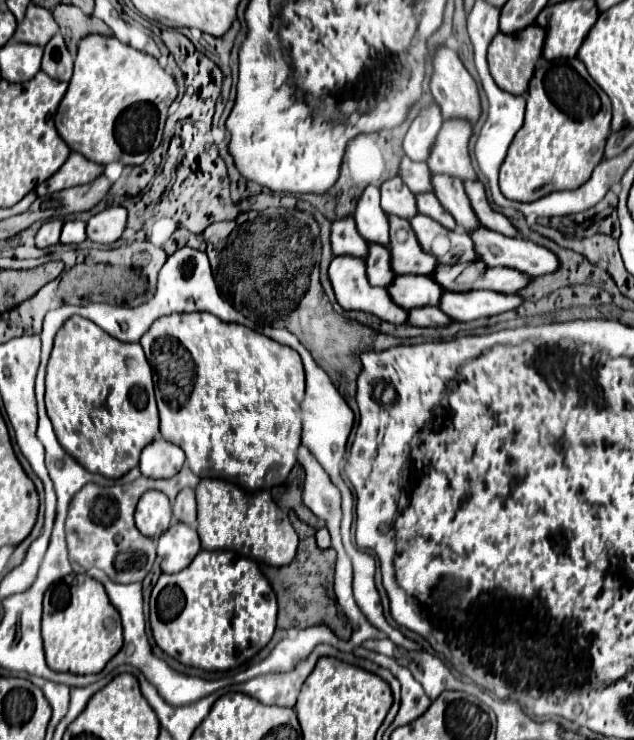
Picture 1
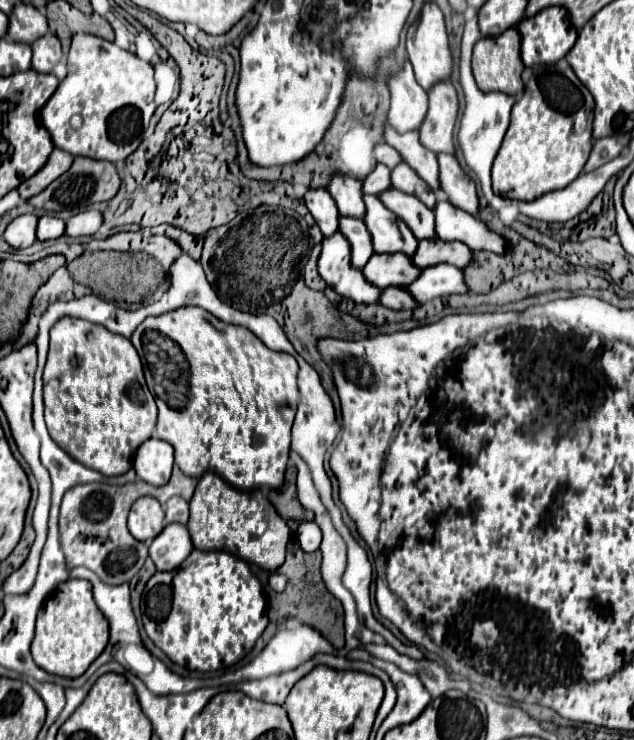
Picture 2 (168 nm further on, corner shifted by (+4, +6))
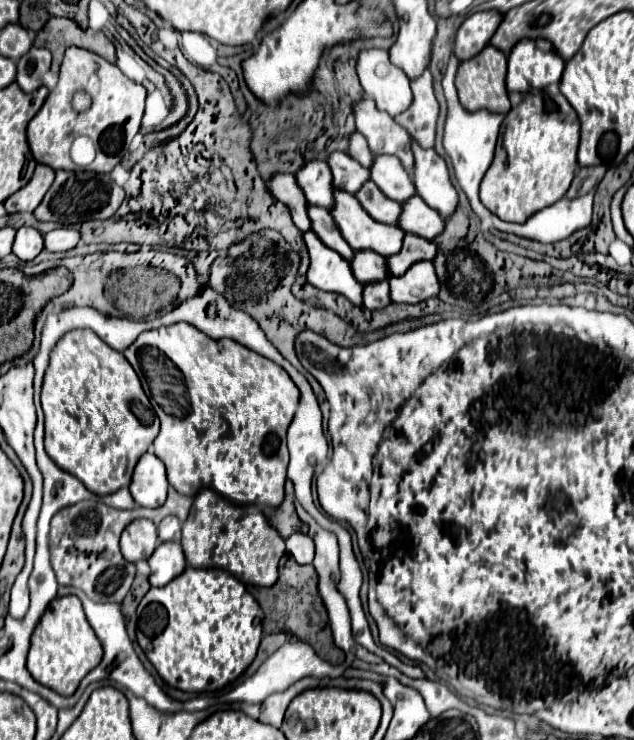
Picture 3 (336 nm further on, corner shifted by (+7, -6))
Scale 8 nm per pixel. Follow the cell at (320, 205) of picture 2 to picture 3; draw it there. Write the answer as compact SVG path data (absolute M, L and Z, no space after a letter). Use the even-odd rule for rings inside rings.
M276 174L274 180L270 180L266 184L272 192L272 196L280 202L284 202L290 208L292 220L294 224L302 230L308 232L310 230L310 216L306 216L306 196L302 192L302 188L298 188L298 182L294 180L294 176L290 174Z

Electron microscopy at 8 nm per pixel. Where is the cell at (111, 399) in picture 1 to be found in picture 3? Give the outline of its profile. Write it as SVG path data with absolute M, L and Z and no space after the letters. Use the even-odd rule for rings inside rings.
M92 330L66 332L54 346L42 384L42 410L46 418L44 444L48 456L98 496L112 494L130 484L136 462L158 434L158 416L142 390L138 374L124 354L104 344Z

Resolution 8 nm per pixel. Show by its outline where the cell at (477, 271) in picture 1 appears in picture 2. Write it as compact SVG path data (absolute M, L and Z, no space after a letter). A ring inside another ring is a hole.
M441 238L435 240L419 240L419 246L415 254L411 256L411 262L417 268L427 268L429 264L453 264L457 268L465 268L471 260L471 250L461 242L445 242Z

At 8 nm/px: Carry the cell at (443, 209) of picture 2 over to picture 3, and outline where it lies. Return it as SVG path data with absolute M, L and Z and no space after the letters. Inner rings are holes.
M418 196L404 202L402 208L404 210L402 210L398 226L404 232L422 236L430 242L434 240L434 236L438 236L438 232L442 232L444 218L438 212L434 212L434 208L428 208L428 204L422 202Z

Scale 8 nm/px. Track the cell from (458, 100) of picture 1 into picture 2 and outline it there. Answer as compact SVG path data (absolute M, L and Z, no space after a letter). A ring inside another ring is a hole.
M423 2L421 16L417 18L417 22L413 22L407 28L405 48L407 48L407 56L409 56L409 60L413 64L413 70L415 70L415 78L417 78L417 82L425 90L429 90L429 84L435 84L437 80L449 78L453 60L451 60L451 52L449 52L449 42L447 42L443 12L439 10L439 6L435 2Z

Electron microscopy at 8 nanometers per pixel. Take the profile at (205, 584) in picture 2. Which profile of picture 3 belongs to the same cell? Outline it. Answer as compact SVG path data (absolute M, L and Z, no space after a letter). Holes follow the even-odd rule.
M186 568L162 588L150 588L138 606L138 642L162 680L178 690L204 692L210 684L218 690L234 682L254 660L262 640L262 608L246 586L222 568Z

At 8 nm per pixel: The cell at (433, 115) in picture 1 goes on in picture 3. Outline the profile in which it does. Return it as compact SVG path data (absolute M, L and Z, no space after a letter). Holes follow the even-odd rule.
M366 50L358 58L358 76L364 92L374 98L378 110L388 112L392 118L404 112L414 96L408 76L394 64L384 50Z

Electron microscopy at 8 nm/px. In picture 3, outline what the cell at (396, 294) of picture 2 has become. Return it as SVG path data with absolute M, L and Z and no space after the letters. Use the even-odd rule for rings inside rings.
M378 282L378 284L366 284L364 286L364 308L370 310L378 310L378 308L386 308L386 304L390 304L390 290L388 290L388 282Z

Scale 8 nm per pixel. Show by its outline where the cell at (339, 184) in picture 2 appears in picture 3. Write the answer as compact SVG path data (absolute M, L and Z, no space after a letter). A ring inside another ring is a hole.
M320 160L306 162L304 168L296 174L296 180L310 204L318 204L320 208L332 208L334 184L332 184L330 166L326 162Z

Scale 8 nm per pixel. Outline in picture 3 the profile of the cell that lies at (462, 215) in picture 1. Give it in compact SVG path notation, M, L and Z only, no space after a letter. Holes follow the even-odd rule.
M364 98L354 106L356 128L366 136L372 154L392 154L398 156L406 170L414 170L414 154L410 152L412 136L396 124L392 116L380 112L374 100Z

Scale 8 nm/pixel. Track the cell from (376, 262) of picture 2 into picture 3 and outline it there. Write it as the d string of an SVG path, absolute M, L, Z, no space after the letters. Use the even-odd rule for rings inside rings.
M370 250L356 252L350 266L360 284L370 284L370 280L388 280L390 278L386 272L386 258L378 256L376 252L370 252Z

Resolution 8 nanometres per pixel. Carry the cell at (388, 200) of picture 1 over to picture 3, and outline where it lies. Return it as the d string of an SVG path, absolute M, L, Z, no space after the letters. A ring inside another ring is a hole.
M342 152L330 154L328 166L334 176L334 186L342 188L344 192L356 194L358 188L362 188L362 184L366 184L366 180L370 180L370 170L362 168L348 154L342 154Z

